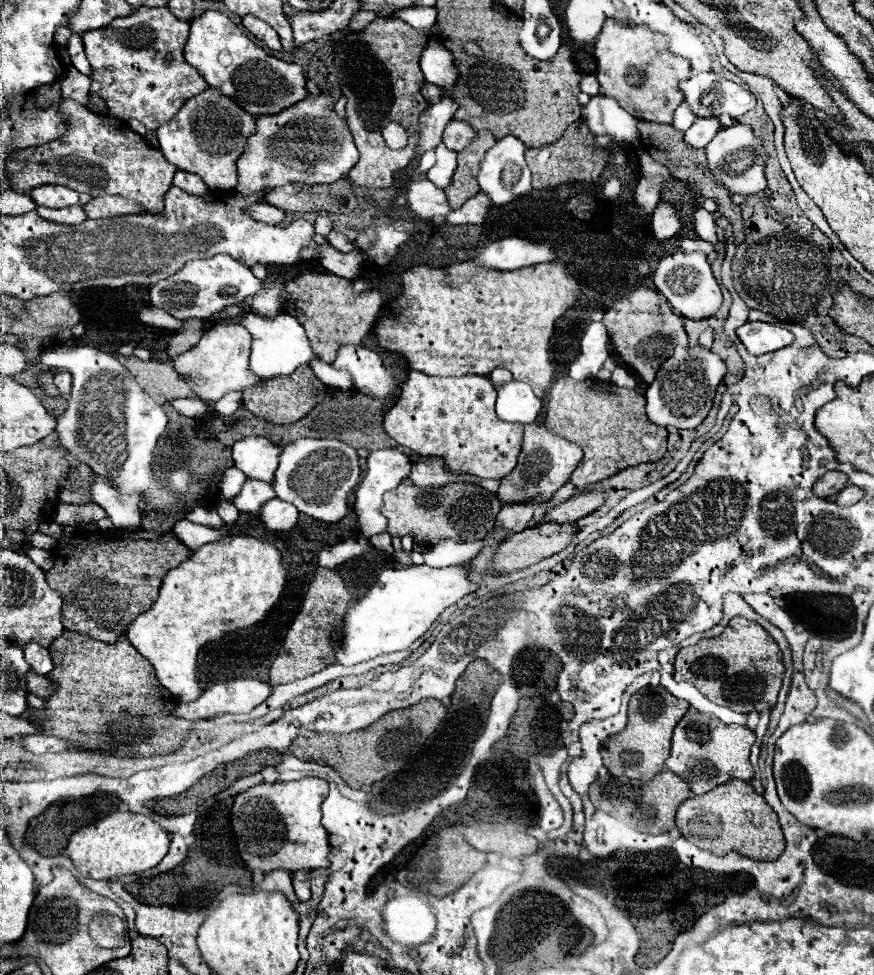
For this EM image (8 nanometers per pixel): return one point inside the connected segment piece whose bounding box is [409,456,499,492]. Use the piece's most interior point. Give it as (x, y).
(426, 472)

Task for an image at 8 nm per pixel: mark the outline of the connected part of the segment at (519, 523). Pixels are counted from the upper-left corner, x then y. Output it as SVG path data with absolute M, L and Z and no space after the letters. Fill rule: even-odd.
M541 502L503 506L501 512L497 514L495 528L507 530L507 532L521 532L521 530L529 528L529 522L531 522L531 518L533 518L533 512L535 512L535 508L537 508L539 504L541 504Z

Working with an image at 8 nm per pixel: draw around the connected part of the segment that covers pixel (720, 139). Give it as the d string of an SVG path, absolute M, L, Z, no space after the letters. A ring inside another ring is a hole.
M735 124L731 128L721 128L715 138L707 144L707 168L715 176L717 182L721 182L731 194L757 194L765 190L767 182L763 176L765 170L765 150L761 146L761 140L753 136L751 128L745 124Z

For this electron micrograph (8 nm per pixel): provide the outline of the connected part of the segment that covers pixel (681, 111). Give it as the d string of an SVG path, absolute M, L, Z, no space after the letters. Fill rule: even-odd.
M681 104L677 110L675 110L675 118L673 118L673 128L685 132L691 124L695 122L695 114L691 112L691 108L687 104Z

